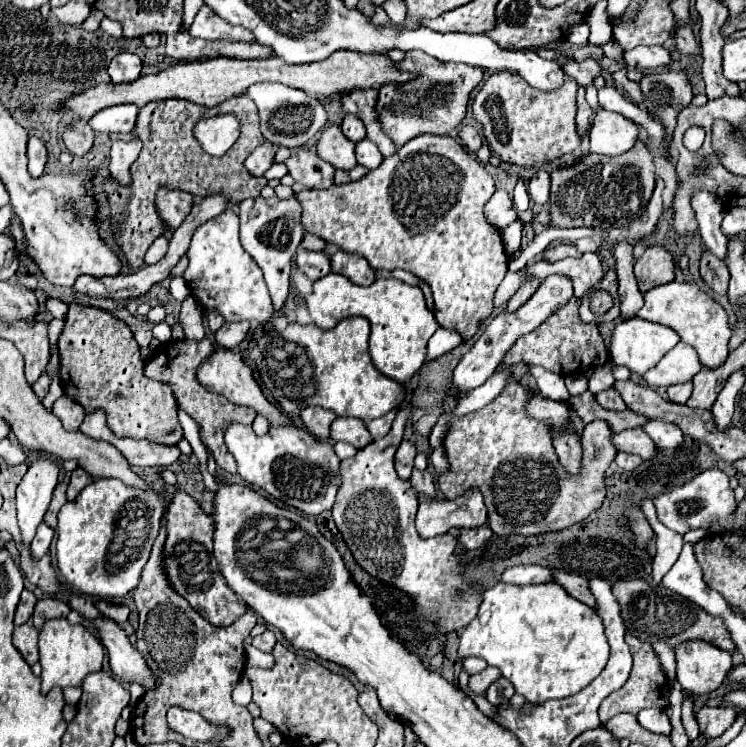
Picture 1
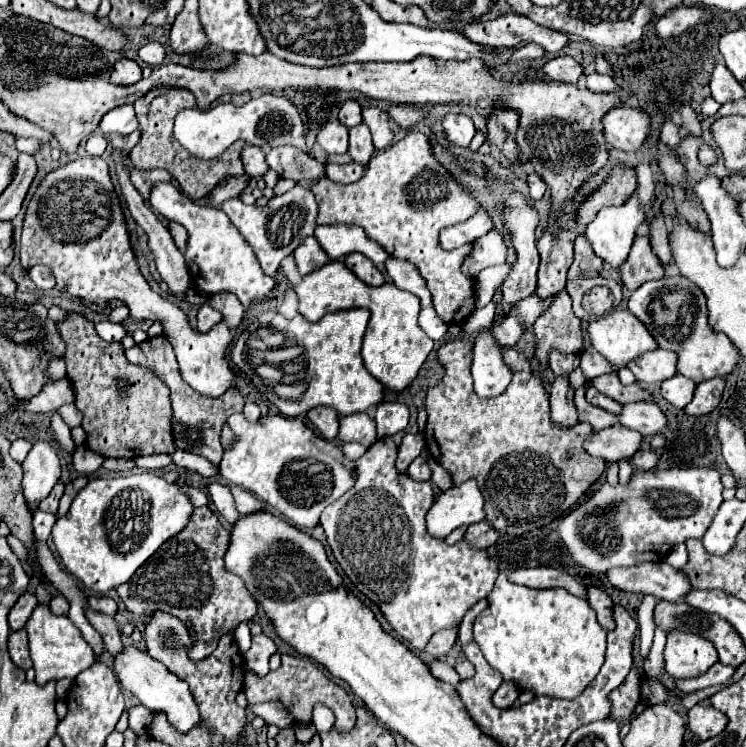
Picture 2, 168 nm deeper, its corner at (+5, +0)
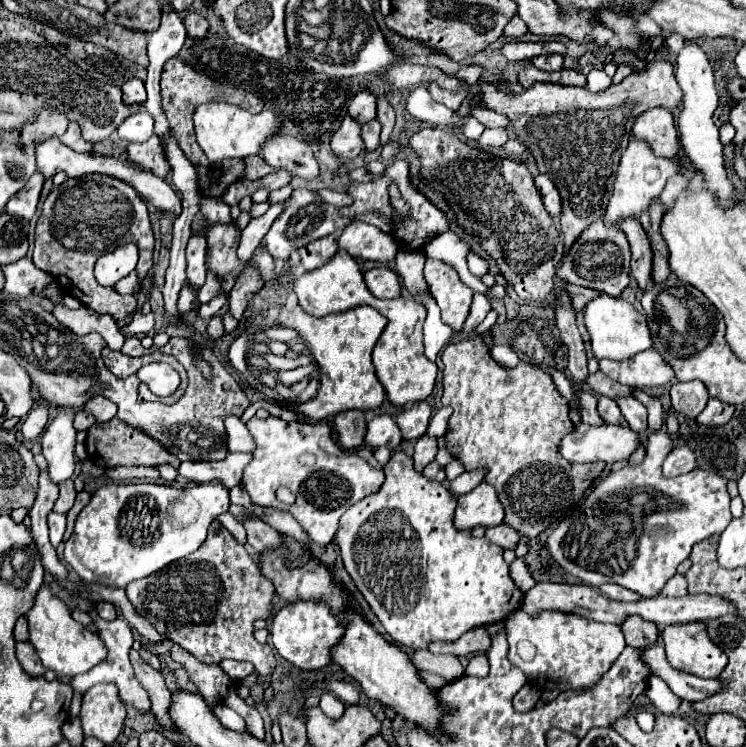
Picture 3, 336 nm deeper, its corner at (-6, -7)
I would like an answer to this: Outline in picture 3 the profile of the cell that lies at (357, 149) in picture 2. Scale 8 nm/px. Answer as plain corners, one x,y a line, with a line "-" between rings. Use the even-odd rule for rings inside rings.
373,119
371,123
365,123
361,129
361,139
365,143
365,149
371,153
379,147
379,133
381,133
381,125
377,119

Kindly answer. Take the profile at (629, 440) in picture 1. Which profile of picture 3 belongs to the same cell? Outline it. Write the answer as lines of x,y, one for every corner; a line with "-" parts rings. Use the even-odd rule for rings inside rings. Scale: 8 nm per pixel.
581,423
561,441
559,451
571,463
605,461
607,465
613,465
617,461
627,461
639,445
641,435
629,427
609,423
587,427

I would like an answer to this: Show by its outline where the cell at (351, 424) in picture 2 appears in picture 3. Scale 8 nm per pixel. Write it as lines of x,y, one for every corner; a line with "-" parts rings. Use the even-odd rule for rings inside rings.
377,415
367,423
367,433
365,433
365,445
375,449
375,447
389,447
395,449
401,443
399,427
389,415

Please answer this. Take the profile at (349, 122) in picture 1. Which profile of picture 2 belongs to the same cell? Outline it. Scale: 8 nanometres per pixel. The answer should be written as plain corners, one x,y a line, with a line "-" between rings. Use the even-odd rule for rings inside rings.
352,98
346,100
346,102
342,104
342,108
340,108
338,120
340,120
344,126
348,126
348,128
358,126
358,124
362,122
362,108
360,108
360,104
358,104
356,100
352,100

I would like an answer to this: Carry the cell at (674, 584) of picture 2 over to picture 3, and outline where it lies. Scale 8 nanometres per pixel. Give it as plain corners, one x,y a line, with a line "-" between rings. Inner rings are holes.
603,585
599,589
605,595
609,595
611,599
615,599
615,601
639,601
641,599
641,595
637,595
635,591
629,591
625,587
621,587
621,585

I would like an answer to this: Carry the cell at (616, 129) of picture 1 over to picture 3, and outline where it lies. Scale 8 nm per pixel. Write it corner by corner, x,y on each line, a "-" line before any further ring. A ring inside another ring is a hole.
651,109
633,123
633,137
645,141
655,157
675,157
679,151
675,119
669,109

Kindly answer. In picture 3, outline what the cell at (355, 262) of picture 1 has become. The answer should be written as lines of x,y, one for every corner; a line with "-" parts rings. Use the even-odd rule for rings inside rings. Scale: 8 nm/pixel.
375,267
365,271
365,283
377,299
395,299
401,295
401,283
395,271
387,267

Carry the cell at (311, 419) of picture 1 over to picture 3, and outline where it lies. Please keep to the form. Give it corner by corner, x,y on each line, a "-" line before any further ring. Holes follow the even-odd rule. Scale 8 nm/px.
343,411
333,417
333,427
343,449
357,449
363,445
365,415
363,411

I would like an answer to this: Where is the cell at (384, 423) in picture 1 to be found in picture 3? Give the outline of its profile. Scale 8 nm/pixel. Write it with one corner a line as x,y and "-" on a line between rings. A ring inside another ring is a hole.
419,401
419,403
403,409
395,417
395,421
401,429
403,439
419,439
427,431
429,417
431,417
431,407
425,401

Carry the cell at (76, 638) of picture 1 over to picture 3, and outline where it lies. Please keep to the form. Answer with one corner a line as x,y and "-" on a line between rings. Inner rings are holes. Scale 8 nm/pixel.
49,587
39,589
35,605
27,613
27,621
29,621
29,641
33,643
43,665
55,671
57,677
73,677
79,673
87,673
107,657
107,649
103,647
103,641
93,631
77,623
71,617
67,605
61,599
57,599
49,591

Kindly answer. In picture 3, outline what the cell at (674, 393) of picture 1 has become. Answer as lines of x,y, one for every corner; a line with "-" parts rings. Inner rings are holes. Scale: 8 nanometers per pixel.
677,381
671,385
671,405
683,417
695,419
705,409
707,399
709,399
707,387
703,387
703,383
699,381
687,381
687,383

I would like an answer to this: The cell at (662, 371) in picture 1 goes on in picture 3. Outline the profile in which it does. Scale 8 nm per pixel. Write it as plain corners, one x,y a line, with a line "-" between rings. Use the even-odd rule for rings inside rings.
647,349
627,361
599,359
599,371
631,389
653,389
675,381
673,367
655,349

